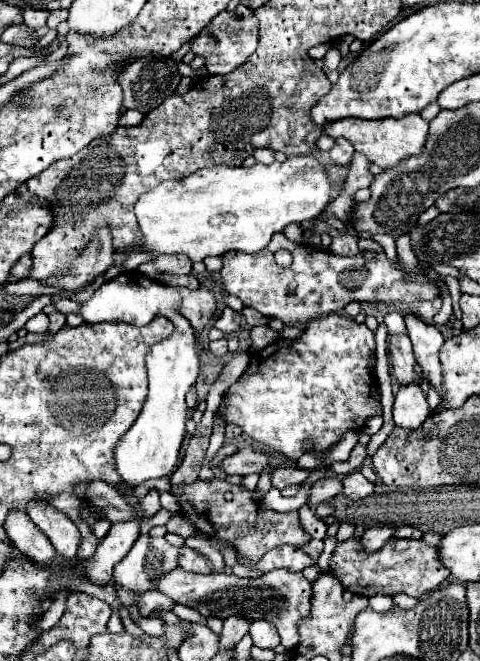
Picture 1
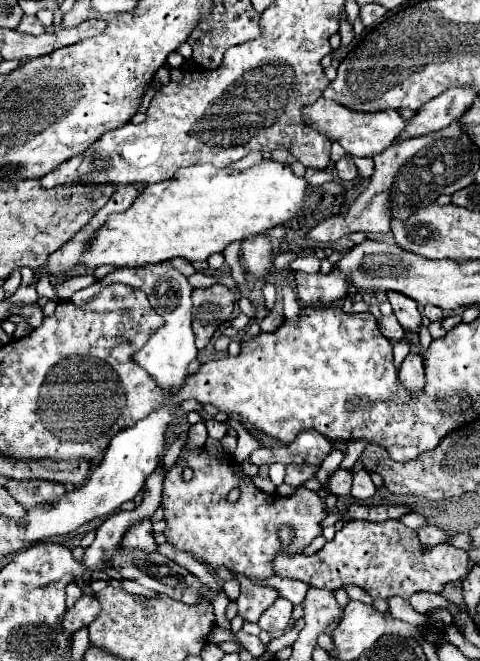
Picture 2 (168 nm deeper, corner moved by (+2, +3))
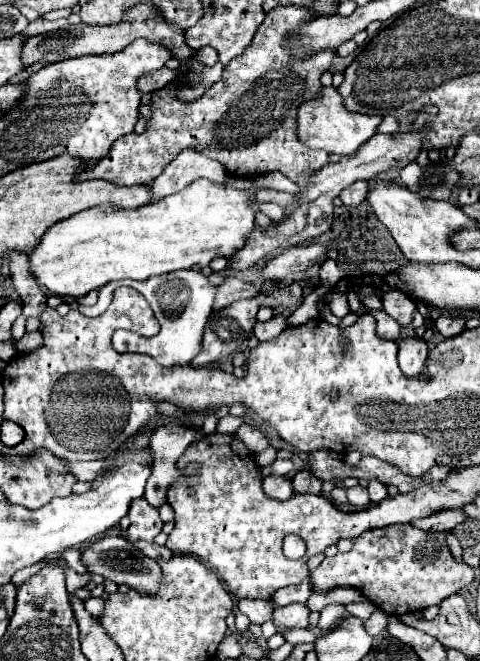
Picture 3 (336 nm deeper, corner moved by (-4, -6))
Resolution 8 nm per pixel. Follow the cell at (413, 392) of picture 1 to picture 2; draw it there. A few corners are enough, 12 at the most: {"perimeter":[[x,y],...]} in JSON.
{"perimeter":[[408,354],[398,372],[408,394],[424,388],[424,360]]}

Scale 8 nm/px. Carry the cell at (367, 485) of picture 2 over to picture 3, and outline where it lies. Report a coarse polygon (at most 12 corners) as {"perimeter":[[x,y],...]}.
{"perimeter":[[370,481],[372,503],[386,499],[388,489],[380,481]]}

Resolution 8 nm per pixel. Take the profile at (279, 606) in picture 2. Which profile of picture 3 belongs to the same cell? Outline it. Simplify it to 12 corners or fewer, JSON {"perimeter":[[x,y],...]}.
{"perimeter":[[286,605],[274,611],[274,625],[308,627],[306,605]]}

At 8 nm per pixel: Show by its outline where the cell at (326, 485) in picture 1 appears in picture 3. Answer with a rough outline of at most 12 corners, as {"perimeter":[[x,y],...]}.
{"perimeter":[[364,485],[346,491],[356,507],[368,507],[370,497]]}

